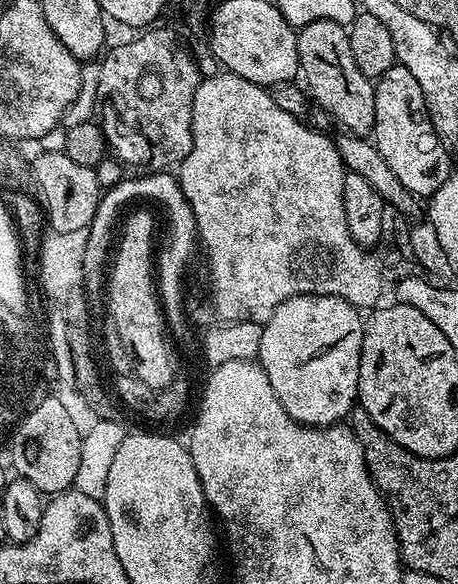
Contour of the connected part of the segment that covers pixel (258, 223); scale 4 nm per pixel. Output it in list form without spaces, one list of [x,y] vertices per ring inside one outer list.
[[[220,74],[213,75],[210,79],[202,78],[198,85],[194,99],[193,151],[179,164],[182,193],[186,195],[194,211],[200,242],[203,247],[205,243],[205,251],[209,254],[209,279],[213,282],[213,311],[217,314],[216,318],[227,323],[251,321],[264,325],[278,305],[292,295],[338,295],[352,307],[376,308],[382,302],[381,290],[385,287],[385,271],[381,268],[380,261],[373,256],[374,252],[359,246],[355,237],[351,237],[351,231],[347,229],[347,213],[343,213],[343,177],[346,170],[345,163],[337,152],[336,142],[332,138],[328,139],[323,132],[308,127],[304,118],[279,109],[279,105],[275,105],[272,94],[266,88],[238,75]]]

